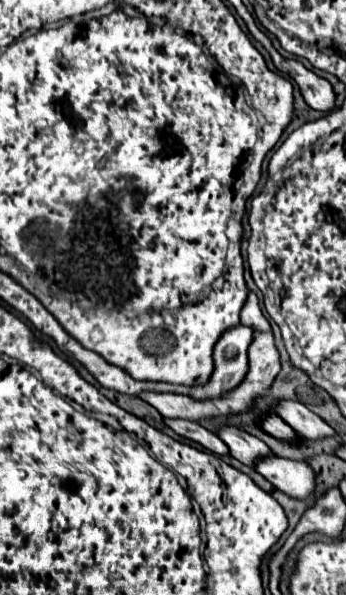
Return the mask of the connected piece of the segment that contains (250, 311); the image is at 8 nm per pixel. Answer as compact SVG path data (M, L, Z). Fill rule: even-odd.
M254 293L248 295L248 303L246 303L246 307L242 309L242 315L240 315L240 323L248 325L248 327L252 327L254 331L260 331L260 333L272 333L272 327L270 327L268 319L262 315L262 311L258 307L258 299L256 299Z

